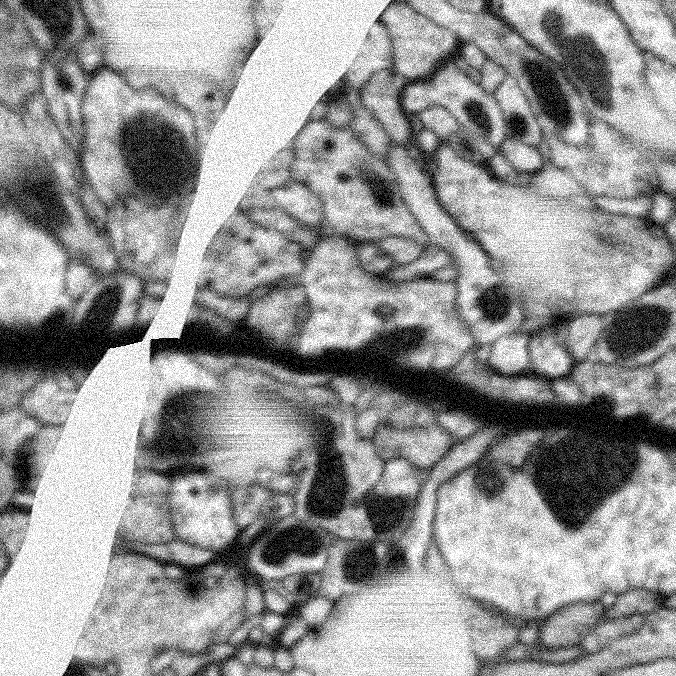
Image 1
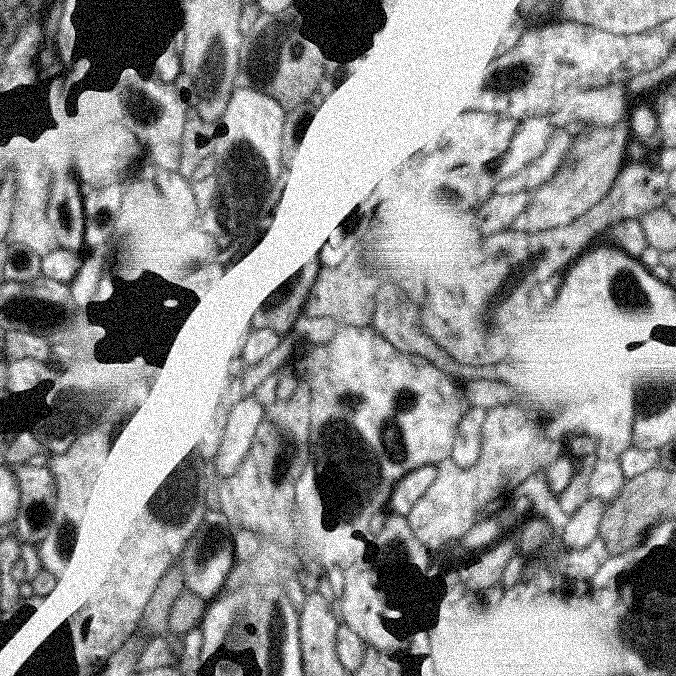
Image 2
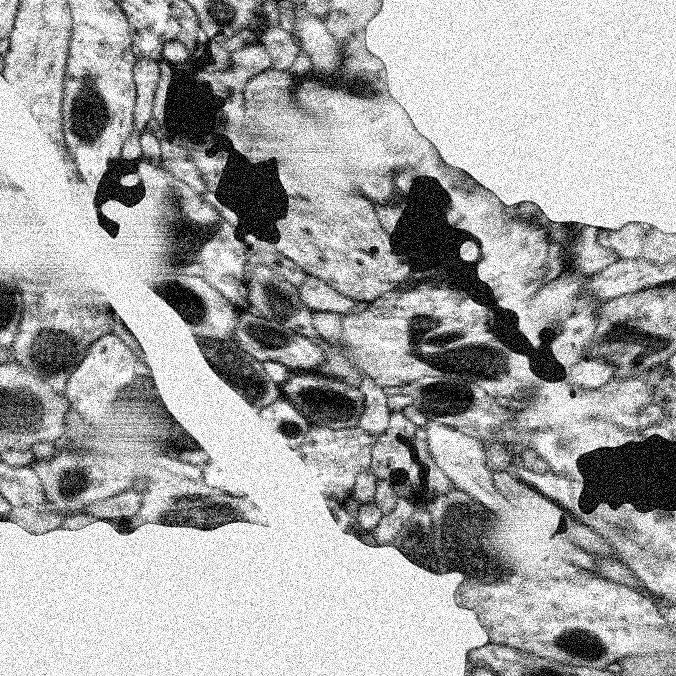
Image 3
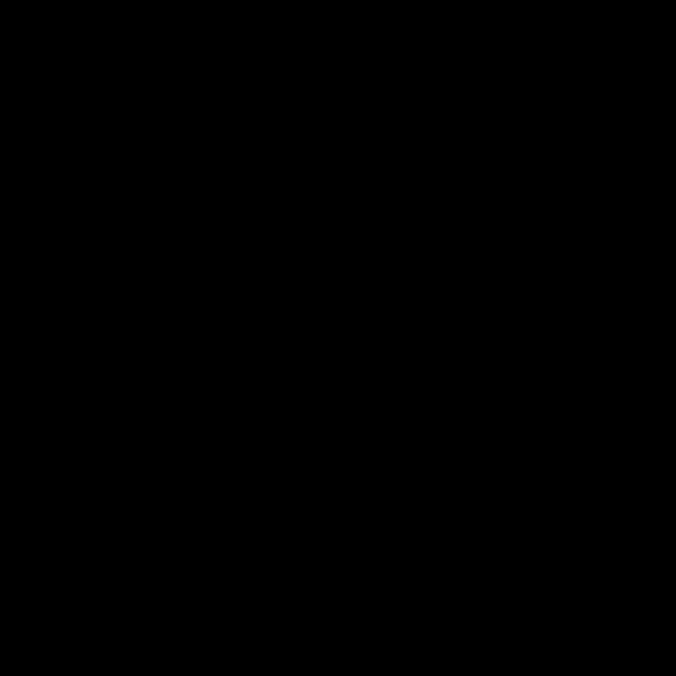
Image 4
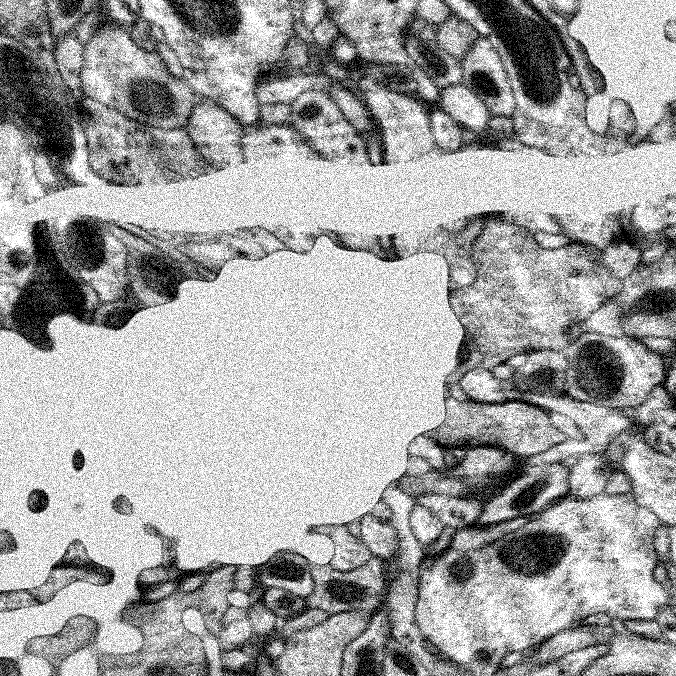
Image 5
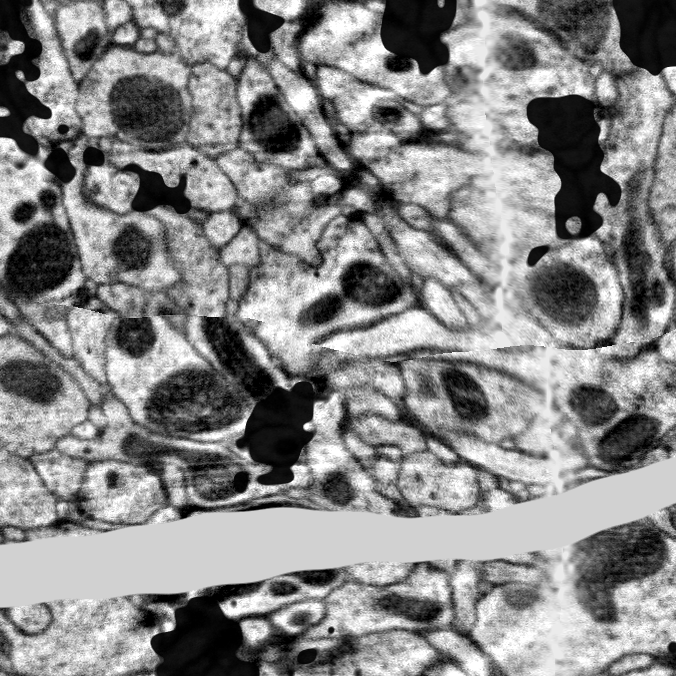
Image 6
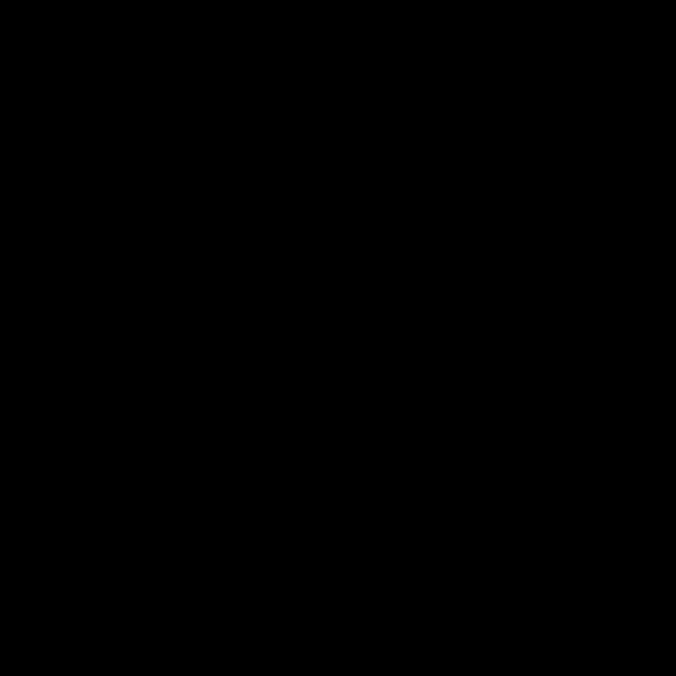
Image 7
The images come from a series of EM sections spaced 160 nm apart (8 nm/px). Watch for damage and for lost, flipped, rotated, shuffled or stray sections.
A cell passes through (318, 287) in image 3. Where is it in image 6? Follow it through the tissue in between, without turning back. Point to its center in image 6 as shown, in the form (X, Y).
(245, 248)

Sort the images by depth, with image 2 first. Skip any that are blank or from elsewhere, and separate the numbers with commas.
2, 3, 6, 1, 5

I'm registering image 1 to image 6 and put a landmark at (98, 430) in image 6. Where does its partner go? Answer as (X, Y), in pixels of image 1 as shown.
(63, 396)

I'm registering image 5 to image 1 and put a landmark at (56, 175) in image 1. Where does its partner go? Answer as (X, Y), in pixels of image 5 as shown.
(40, 75)

